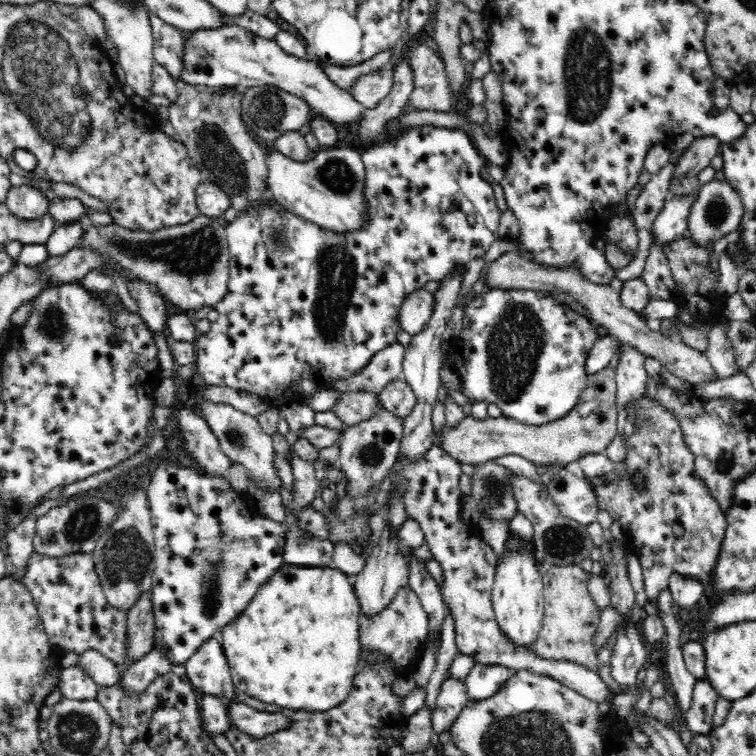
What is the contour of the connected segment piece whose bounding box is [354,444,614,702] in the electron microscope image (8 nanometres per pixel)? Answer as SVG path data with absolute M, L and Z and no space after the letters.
M432 445L426 452L422 452L416 458L398 458L378 484L368 488L366 494L366 504L354 506L357 518L367 518L370 520L376 512L388 512L394 501L400 501L404 507L407 520L412 518L420 524L426 546L428 546L430 555L442 566L442 576L444 582L440 584L439 592L442 600L446 603L447 613L450 613L454 621L454 641L459 655L470 656L476 663L483 665L500 665L515 671L529 670L530 672L539 672L540 674L549 674L552 678L557 678L562 684L569 686L572 690L577 690L582 696L591 698L596 702L612 701L614 697L610 693L607 684L600 678L596 672L583 665L575 664L564 660L543 660L539 658L534 650L515 650L514 646L509 644L504 633L500 631L492 606L492 592L496 580L497 556L491 546L480 538L478 534L479 526L466 522L464 524L464 494L460 491L460 476L462 470L460 463L454 460L446 451L436 445Z

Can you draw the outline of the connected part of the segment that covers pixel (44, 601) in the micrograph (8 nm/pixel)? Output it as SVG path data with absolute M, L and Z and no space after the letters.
M33 553L26 578L21 582L30 589L50 642L59 652L82 655L86 650L98 650L123 672L126 669L126 614L108 604L103 594L92 554L72 554L51 558Z

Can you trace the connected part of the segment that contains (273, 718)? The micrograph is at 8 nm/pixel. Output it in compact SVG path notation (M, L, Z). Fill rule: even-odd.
M232 702L228 705L231 724L235 724L242 732L251 734L254 738L262 738L279 730L284 730L292 724L291 709L282 712L263 712L245 703Z

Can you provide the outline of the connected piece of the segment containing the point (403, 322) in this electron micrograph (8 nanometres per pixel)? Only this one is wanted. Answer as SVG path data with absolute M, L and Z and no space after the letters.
M418 288L406 294L399 311L399 322L401 330L408 334L416 334L424 330L434 308L434 297L428 290Z

